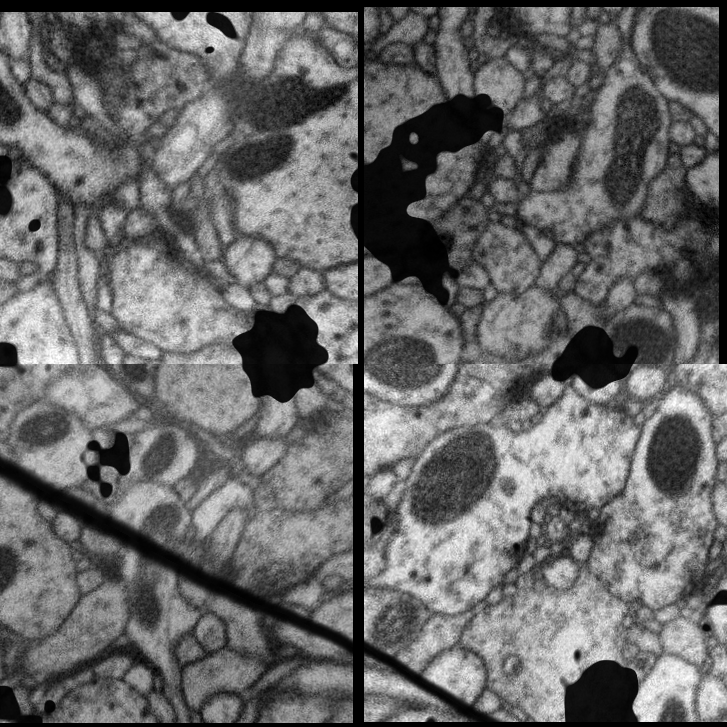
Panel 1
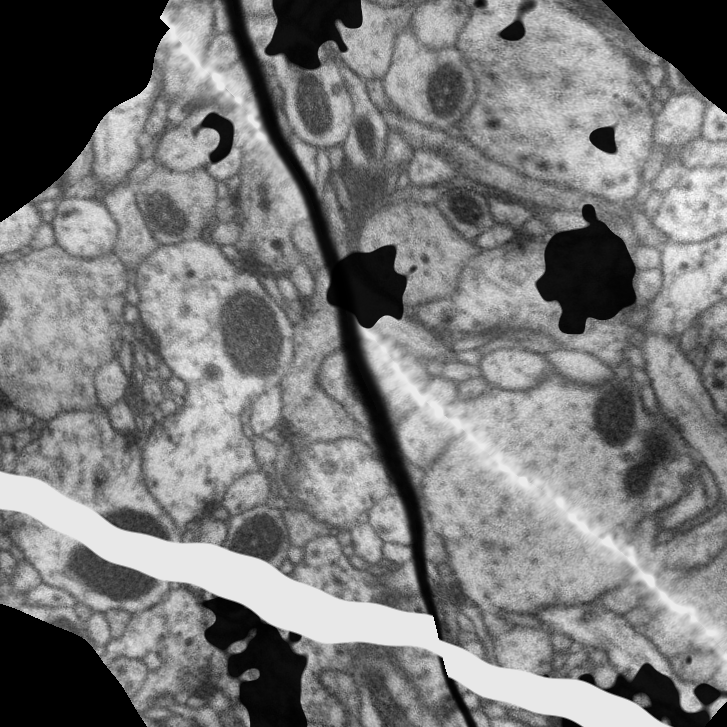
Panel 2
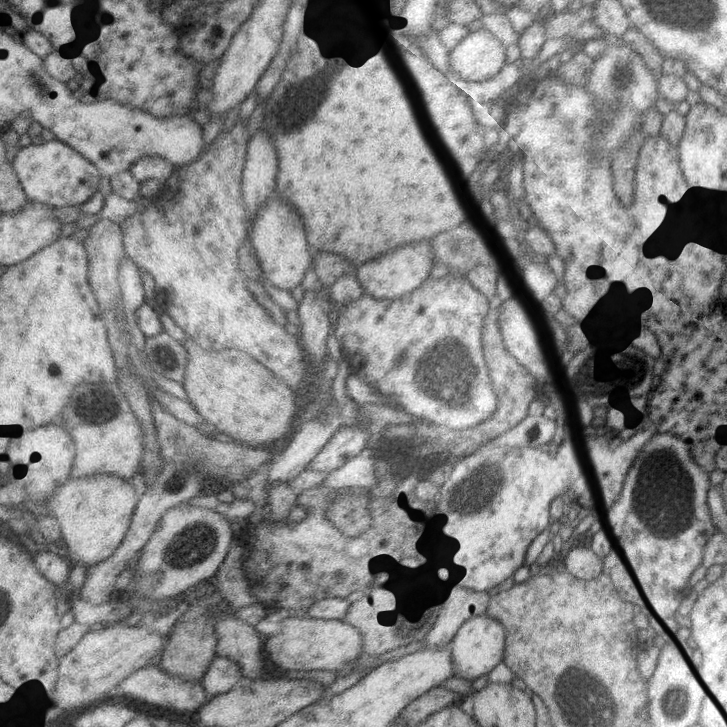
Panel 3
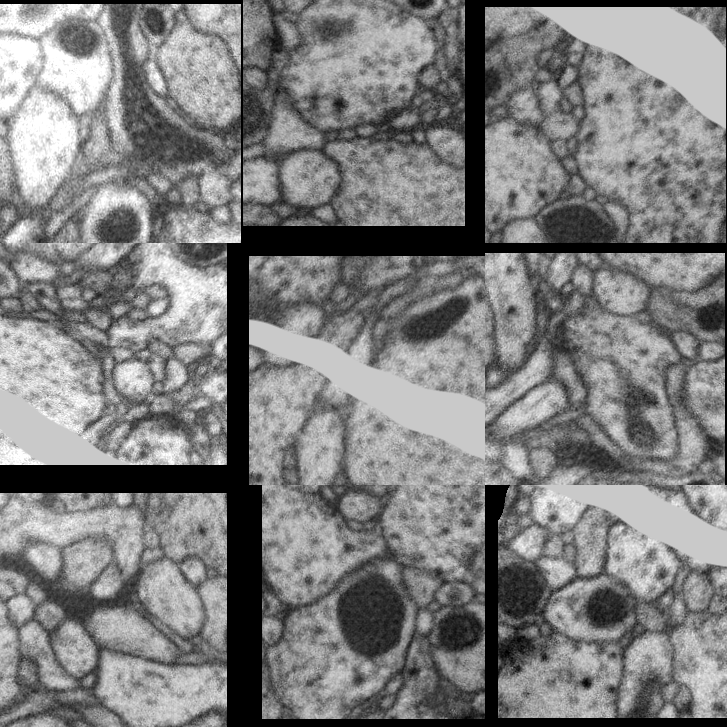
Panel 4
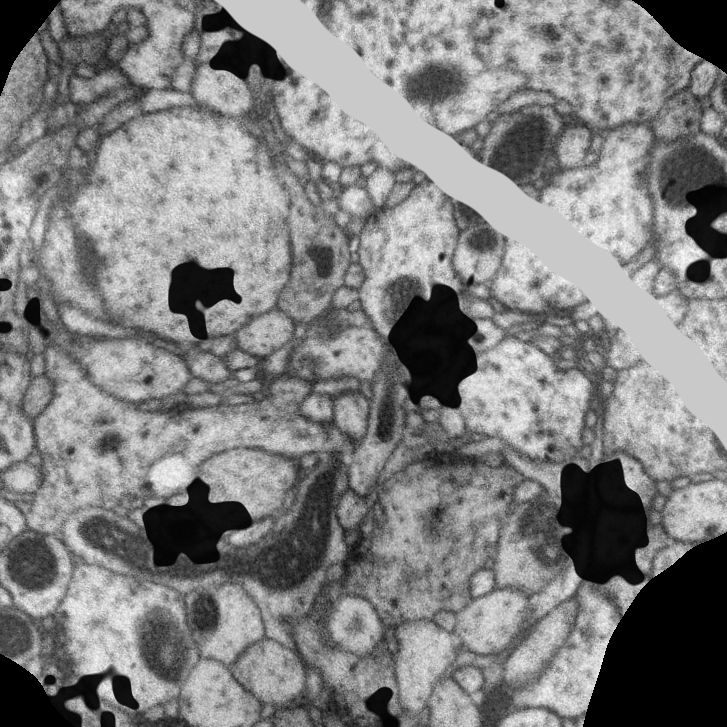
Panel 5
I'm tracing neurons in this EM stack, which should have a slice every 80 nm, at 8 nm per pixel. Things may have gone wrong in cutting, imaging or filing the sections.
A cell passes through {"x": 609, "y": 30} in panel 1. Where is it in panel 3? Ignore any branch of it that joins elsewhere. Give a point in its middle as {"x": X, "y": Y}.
{"x": 606, "y": 11}

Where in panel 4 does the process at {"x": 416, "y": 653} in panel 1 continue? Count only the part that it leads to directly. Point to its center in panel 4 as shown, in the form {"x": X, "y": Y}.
{"x": 291, "y": 132}

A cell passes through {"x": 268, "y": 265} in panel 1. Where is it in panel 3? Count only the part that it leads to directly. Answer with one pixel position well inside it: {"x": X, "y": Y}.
{"x": 278, "y": 238}

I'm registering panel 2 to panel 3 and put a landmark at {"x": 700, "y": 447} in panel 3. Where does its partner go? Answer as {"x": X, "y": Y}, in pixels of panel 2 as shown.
{"x": 122, "y": 615}

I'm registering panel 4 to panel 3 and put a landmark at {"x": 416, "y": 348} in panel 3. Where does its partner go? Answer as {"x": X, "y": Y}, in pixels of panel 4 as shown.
{"x": 612, "y": 362}

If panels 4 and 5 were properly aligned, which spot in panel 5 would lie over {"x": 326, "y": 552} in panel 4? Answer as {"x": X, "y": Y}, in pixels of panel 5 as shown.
{"x": 608, "y": 200}

